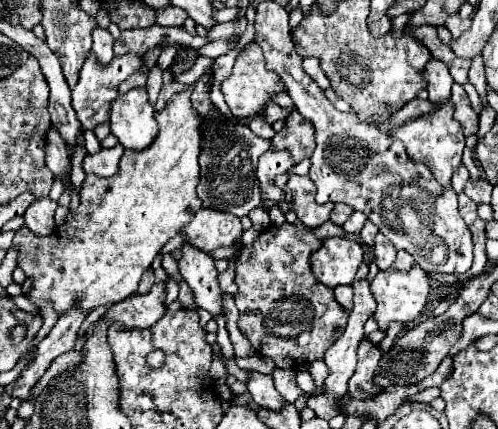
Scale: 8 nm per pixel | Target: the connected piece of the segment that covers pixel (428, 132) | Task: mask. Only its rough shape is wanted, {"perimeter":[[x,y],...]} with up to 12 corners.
{"perimeter":[[451,99],[389,131],[441,185],[459,167],[465,135]]}

